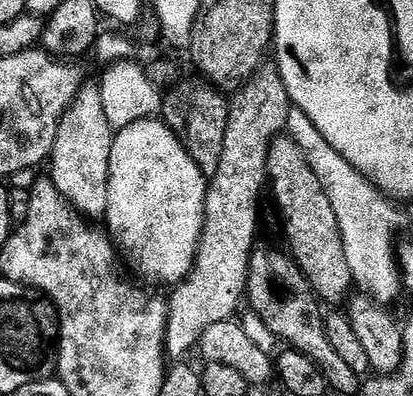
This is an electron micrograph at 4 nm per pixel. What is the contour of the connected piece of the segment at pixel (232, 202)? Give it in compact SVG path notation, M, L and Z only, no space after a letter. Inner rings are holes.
M275 70L264 71L252 76L239 91L231 96L228 109L226 137L222 149L218 152L220 164L218 173L210 177L208 196L204 202L204 232L200 235L200 244L196 250L196 264L192 267L184 282L175 288L176 291L168 303L168 338L166 351L176 361L180 361L188 350L195 348L210 325L232 319L235 311L245 298L248 290L248 267L252 264L252 253L256 243L256 202L260 199L260 190L265 190L268 174L268 150L272 142L288 126L290 100L286 85Z

